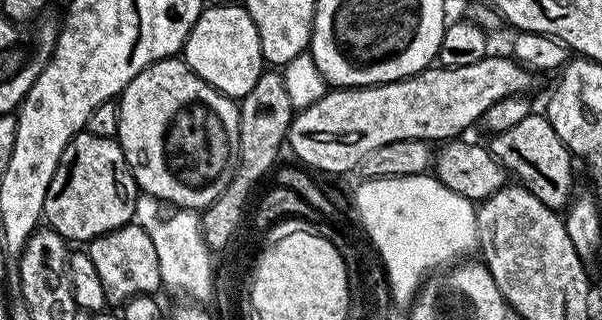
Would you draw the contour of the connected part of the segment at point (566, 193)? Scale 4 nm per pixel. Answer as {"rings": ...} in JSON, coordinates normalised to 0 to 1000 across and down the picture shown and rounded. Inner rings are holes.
{"rings":[[[880,350],[855,400],[842,400],[834,419],[821,419],[811,434],[812,472],[821,494],[852,544],[860,572],[884,600],[909,650],[927,663],[937,659],[953,616],[952,516],[955,497],[945,466],[929,438],[922,400],[905,372],[904,353]]]}

